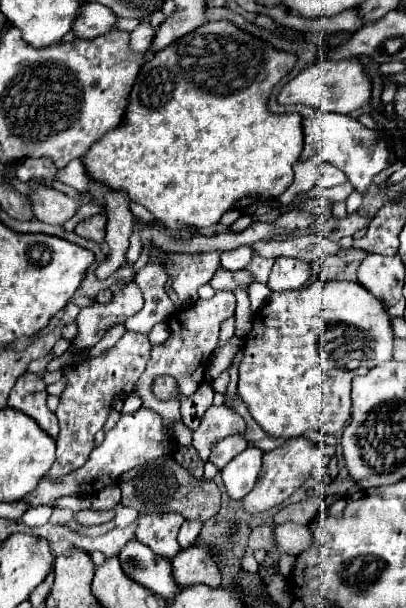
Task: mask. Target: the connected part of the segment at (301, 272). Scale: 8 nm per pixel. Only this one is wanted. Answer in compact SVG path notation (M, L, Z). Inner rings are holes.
M276 258L272 266L272 274L268 278L268 286L274 292L298 290L306 284L310 274L310 264L294 258Z

